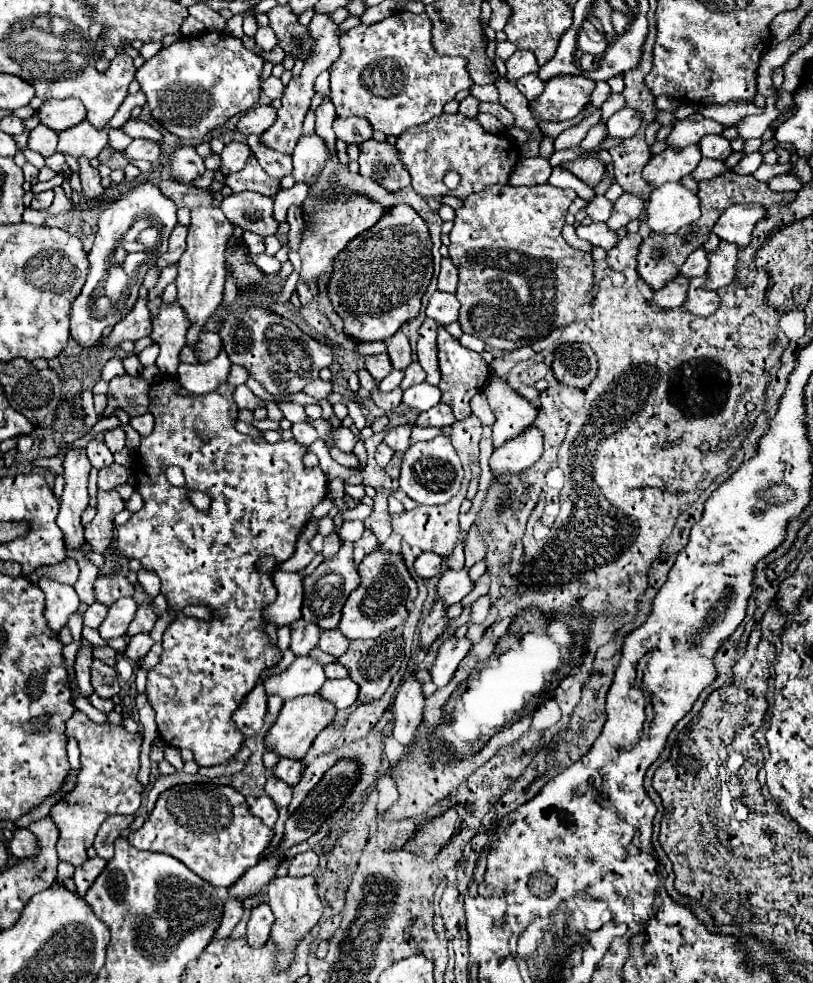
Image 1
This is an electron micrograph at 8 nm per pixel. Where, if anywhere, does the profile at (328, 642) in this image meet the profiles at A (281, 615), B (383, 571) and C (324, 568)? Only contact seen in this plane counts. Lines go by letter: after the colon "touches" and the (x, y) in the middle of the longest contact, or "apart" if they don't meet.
A: apart
B: touches (342, 635)
C: touches (329, 629)

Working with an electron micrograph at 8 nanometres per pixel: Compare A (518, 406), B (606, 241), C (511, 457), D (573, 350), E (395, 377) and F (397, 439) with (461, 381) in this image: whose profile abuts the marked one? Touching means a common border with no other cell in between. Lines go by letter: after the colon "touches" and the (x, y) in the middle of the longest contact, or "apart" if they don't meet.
A: touches (485, 383)
B: apart
C: apart
D: apart
E: apart
F: apart

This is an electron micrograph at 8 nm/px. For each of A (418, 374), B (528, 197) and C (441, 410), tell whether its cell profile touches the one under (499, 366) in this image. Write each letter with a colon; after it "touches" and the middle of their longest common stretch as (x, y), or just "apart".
A: apart
B: touches (517, 348)
C: apart

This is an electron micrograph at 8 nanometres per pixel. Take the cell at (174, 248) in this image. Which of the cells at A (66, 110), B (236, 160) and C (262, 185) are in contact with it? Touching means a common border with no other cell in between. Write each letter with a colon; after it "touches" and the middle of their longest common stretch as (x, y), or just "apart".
A: apart
B: apart
C: apart

